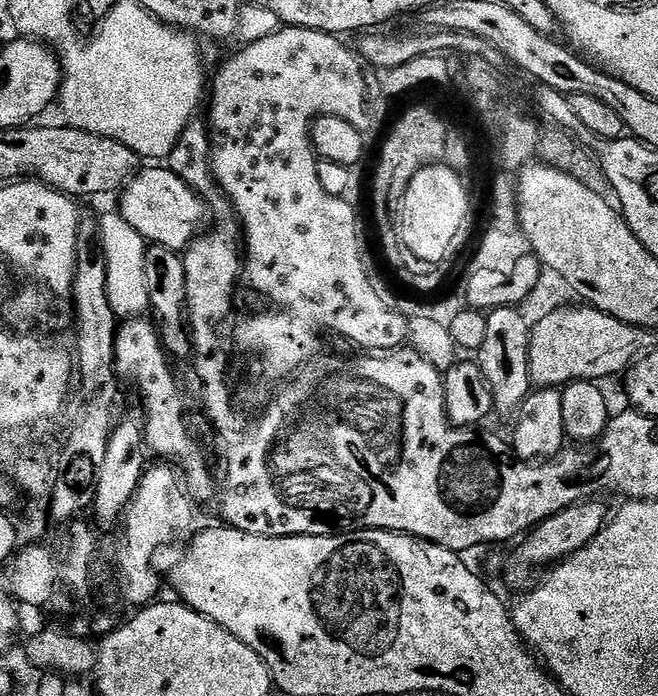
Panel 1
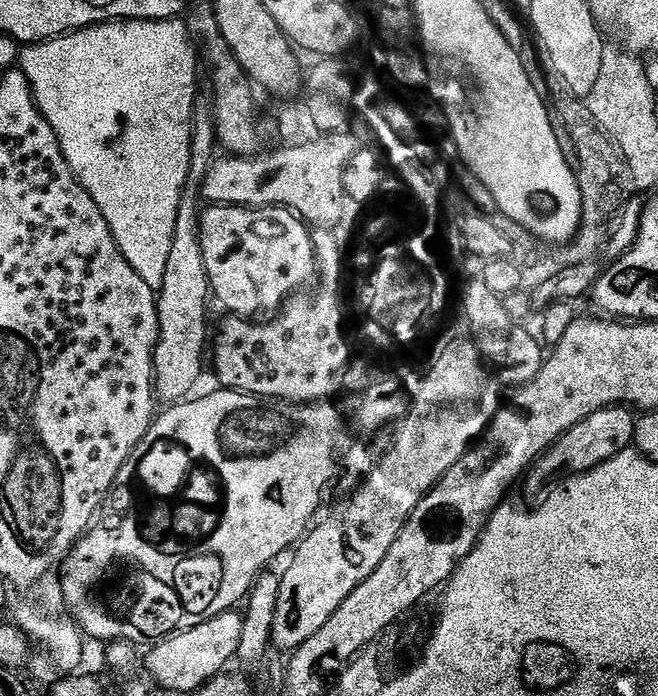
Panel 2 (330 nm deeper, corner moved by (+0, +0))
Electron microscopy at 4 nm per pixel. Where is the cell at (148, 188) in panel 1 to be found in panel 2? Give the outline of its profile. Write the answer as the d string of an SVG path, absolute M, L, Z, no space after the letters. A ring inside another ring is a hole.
M283 206L205 207L200 214L200 241L211 295L215 299L217 296L221 306L237 316L256 318L261 315L259 312L275 313L288 297L311 285L317 275L309 225Z

